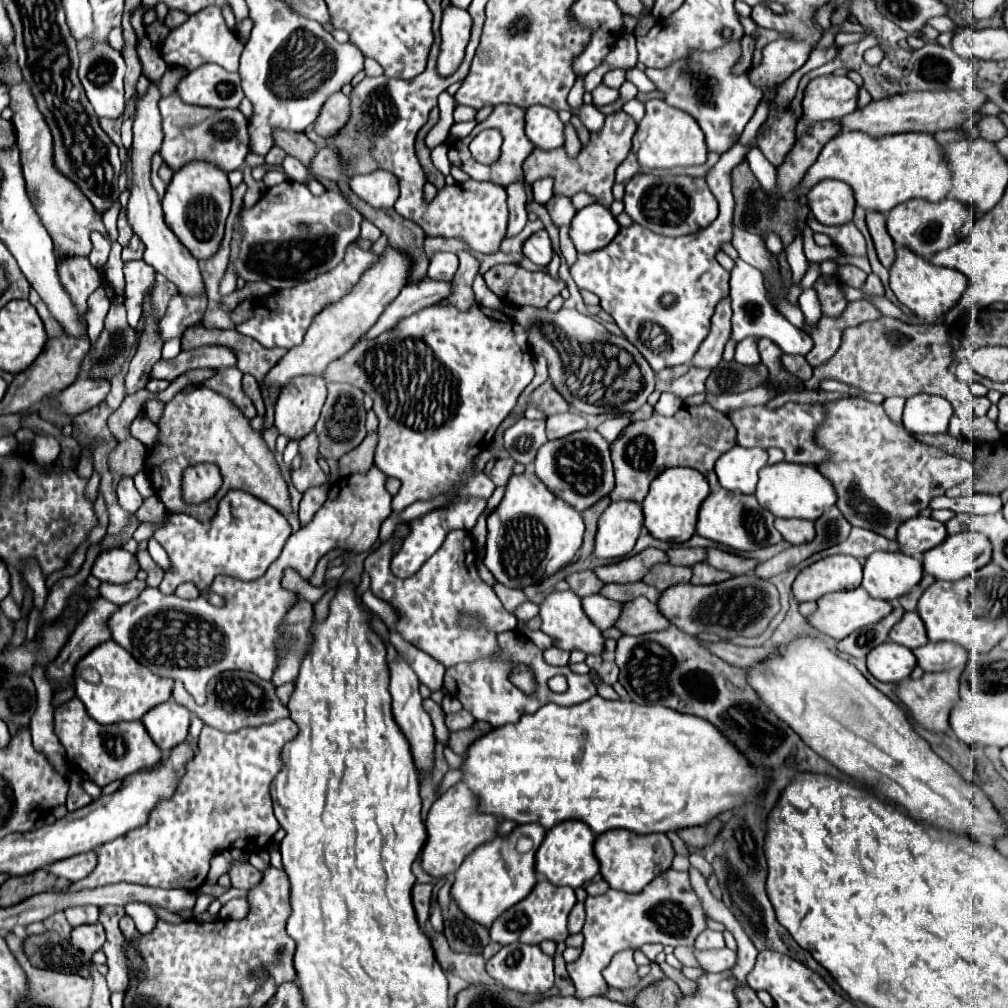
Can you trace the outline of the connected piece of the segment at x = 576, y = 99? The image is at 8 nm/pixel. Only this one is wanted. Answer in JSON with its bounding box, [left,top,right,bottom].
[569,75,585,107]

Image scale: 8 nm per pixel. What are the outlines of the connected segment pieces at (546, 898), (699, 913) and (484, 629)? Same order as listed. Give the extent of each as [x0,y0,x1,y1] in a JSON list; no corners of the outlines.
[[489,879,575,945],[567,869,707,999],[365,531,517,667]]

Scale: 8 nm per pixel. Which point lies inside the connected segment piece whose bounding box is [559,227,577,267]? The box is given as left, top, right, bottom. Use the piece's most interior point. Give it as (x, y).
(567, 249)

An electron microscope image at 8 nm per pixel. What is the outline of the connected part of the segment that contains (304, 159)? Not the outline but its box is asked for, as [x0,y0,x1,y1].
[275,133,317,167]

